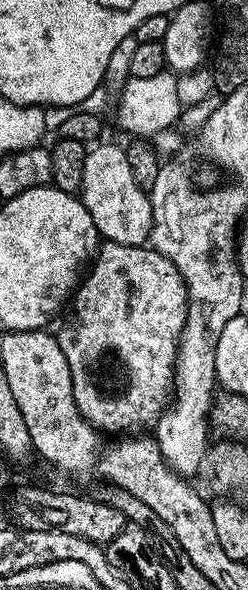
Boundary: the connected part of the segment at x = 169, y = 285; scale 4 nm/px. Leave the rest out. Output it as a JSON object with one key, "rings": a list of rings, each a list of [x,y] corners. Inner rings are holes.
{"rings":[[[103,241],[98,246],[93,264],[74,294],[71,314],[63,330],[57,333],[73,379],[73,399],[84,421],[94,429],[107,435],[143,431],[147,424],[157,422],[160,413],[168,408],[173,393],[175,354],[187,318],[187,302],[187,285],[177,267],[165,255],[143,245]]]}

